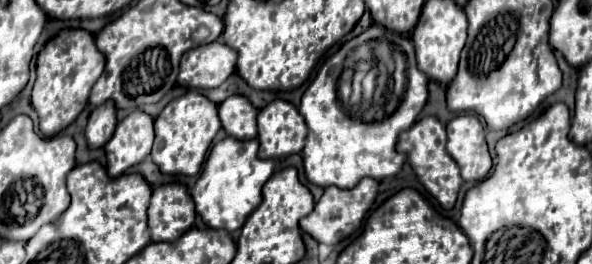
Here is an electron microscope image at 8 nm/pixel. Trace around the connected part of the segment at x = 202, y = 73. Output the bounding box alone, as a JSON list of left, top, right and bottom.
[179,41,237,89]

